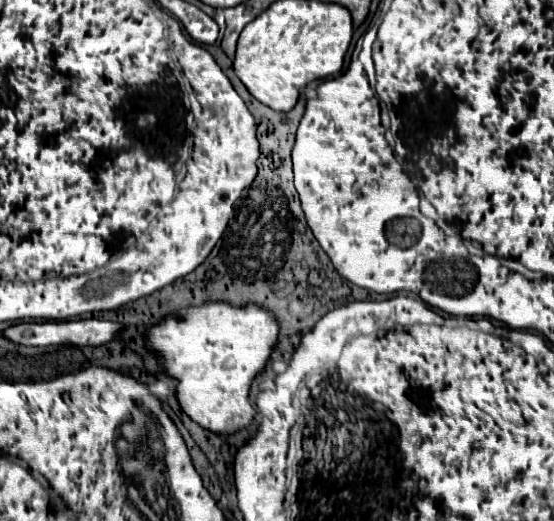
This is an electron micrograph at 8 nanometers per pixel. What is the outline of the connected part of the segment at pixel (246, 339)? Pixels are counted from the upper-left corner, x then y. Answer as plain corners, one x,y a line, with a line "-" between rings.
213,302
213,304
181,310
179,320
165,320
159,326
153,326
145,338
147,338
147,346
161,354
165,372
179,382
177,400
183,412
211,432
231,434
251,424
255,416
255,410
251,408
247,400
250,384
254,377
263,370
271,354
271,348
277,342
277,332
279,328
277,328
273,314
257,306
233,308
225,302

